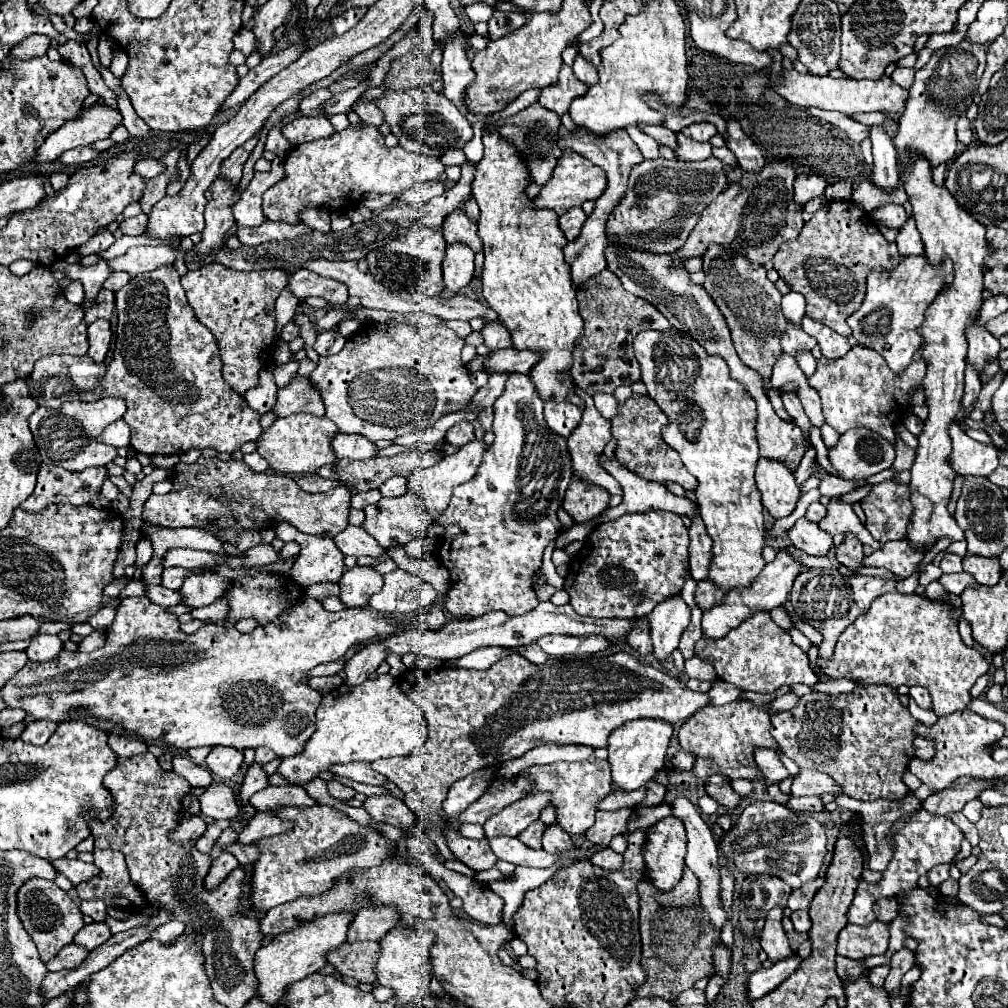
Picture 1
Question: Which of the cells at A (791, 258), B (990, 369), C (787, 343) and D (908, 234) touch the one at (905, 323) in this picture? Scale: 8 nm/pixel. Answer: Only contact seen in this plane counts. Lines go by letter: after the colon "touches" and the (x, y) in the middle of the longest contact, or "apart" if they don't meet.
A: touches (865, 291)
B: apart
C: apart
D: touches (912, 255)

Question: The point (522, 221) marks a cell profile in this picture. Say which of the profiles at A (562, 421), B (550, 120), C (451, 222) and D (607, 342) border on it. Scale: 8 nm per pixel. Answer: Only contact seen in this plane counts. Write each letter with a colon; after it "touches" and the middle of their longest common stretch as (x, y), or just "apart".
A: touches (556, 400)
B: touches (514, 147)
C: touches (478, 235)
D: touches (583, 328)

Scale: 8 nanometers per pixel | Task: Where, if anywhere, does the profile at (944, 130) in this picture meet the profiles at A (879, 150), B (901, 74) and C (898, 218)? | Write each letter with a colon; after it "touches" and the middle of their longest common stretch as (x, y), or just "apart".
A: touches (896, 154)
B: touches (913, 81)
C: apart

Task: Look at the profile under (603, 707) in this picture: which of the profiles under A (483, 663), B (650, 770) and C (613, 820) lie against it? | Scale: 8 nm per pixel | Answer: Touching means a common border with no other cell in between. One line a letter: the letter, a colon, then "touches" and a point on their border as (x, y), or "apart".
A: touches (482, 669)
B: touches (637, 719)
C: apart

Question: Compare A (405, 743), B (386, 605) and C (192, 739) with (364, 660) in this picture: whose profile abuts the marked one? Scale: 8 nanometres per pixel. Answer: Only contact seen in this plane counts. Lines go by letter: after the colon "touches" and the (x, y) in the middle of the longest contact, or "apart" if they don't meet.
A: touches (355, 685)
B: apart
C: touches (372, 640)

